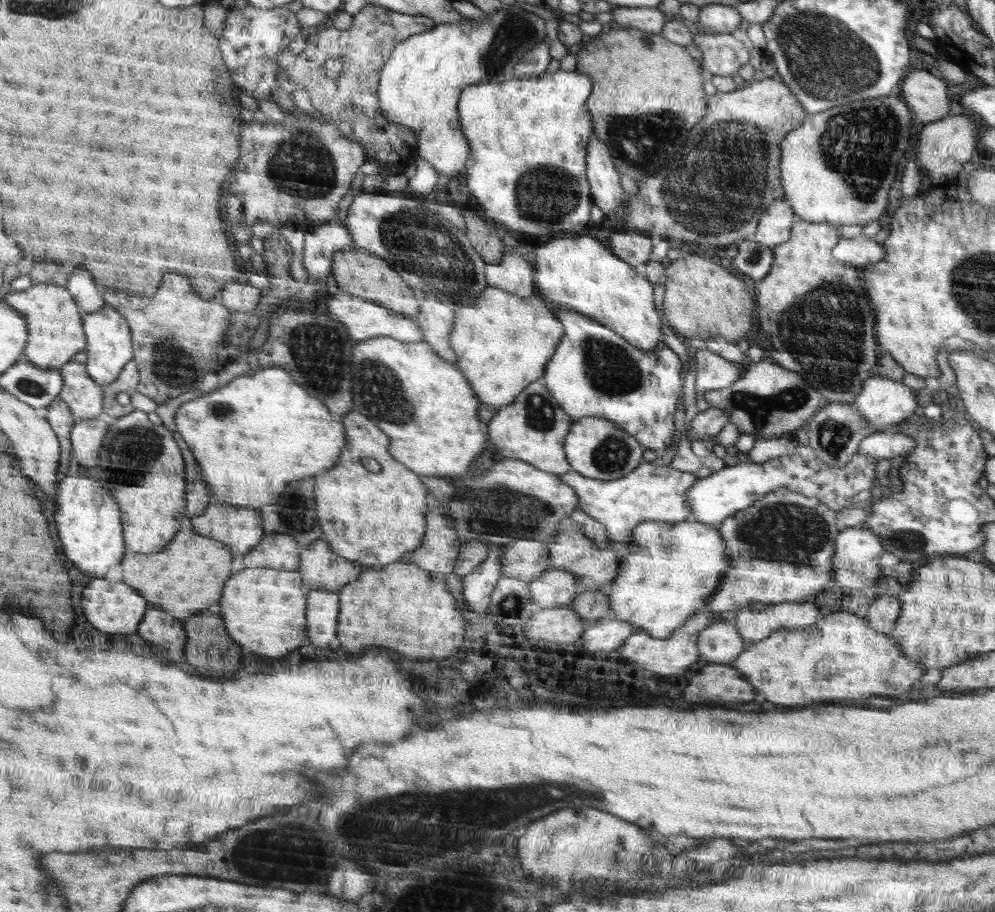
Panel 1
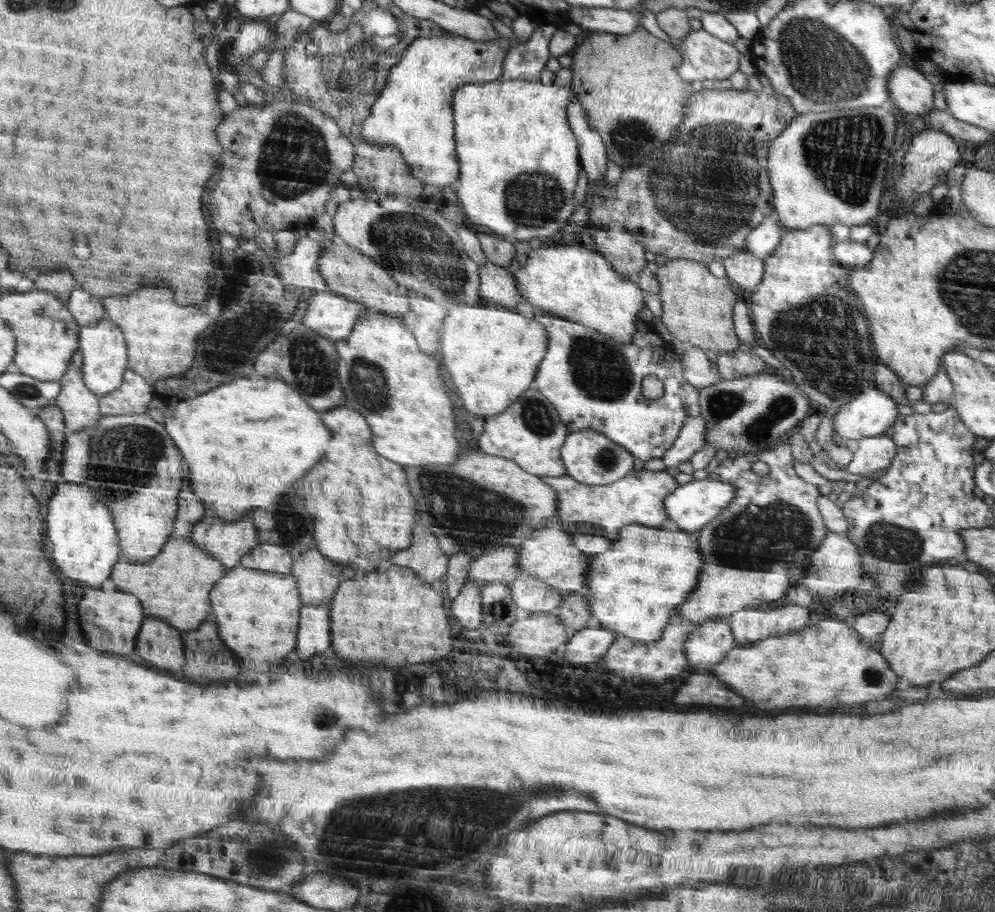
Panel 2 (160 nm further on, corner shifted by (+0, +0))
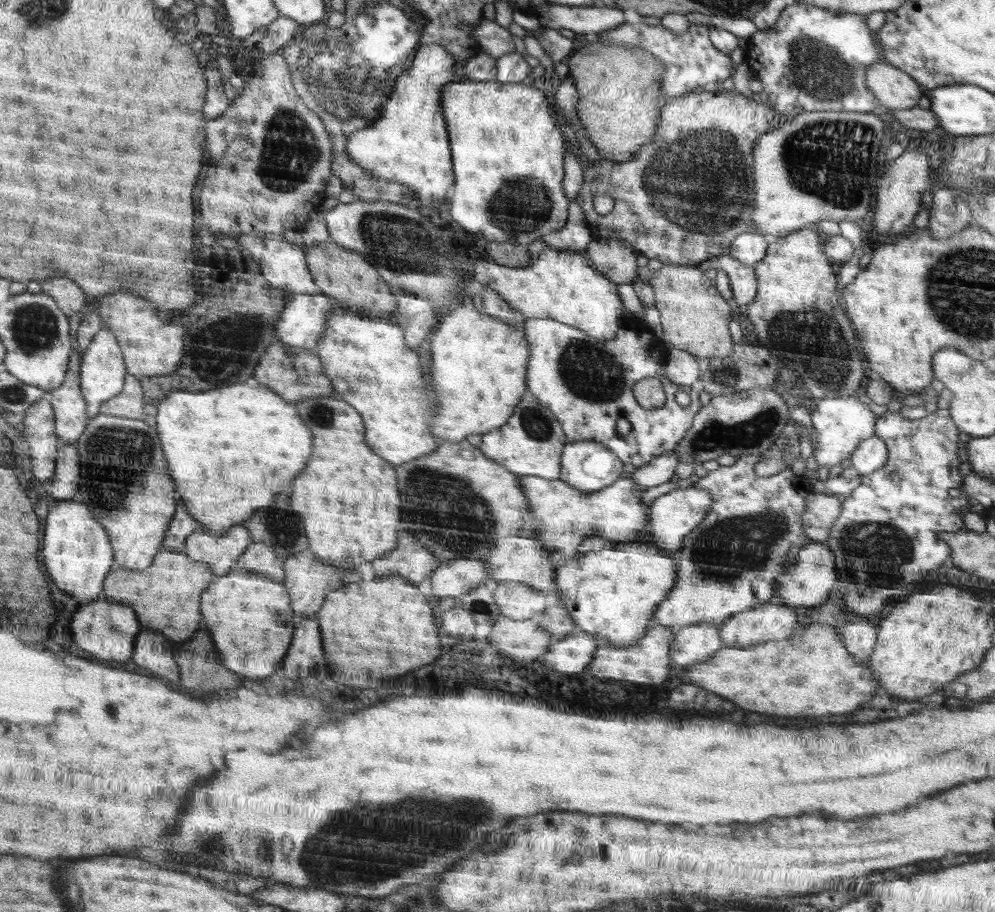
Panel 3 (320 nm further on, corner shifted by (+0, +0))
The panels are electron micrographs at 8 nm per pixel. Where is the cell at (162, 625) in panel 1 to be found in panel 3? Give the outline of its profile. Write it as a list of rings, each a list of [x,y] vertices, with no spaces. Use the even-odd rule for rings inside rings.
[[[142,629],[138,634],[138,648],[134,650],[132,661],[140,668],[149,670],[150,674],[171,683],[178,680],[178,667],[172,658],[172,644],[156,630]]]

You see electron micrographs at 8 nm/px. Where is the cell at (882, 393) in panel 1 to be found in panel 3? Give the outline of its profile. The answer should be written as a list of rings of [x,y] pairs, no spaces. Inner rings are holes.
[[[842,396],[814,402],[810,409],[810,418],[816,429],[816,442],[818,442],[814,460],[818,466],[831,469],[836,464],[848,460],[862,441],[875,435],[875,422],[878,416],[874,415],[868,404],[860,401],[858,396]]]

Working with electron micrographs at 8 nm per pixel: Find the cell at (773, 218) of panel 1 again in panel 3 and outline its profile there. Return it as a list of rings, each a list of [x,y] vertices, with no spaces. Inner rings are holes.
[[[754,229],[738,236],[728,255],[742,264],[755,266],[768,256],[769,240],[768,236],[760,234],[757,229]]]

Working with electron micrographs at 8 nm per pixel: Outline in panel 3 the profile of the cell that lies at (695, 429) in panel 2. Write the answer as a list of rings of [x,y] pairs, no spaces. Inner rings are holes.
[[[672,450],[665,455],[657,457],[654,461],[637,467],[632,473],[633,484],[639,488],[654,488],[670,481],[675,474],[679,460],[678,455]]]

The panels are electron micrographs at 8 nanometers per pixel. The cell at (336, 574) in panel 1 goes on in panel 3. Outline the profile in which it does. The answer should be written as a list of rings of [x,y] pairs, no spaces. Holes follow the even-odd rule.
[[[299,552],[298,554],[286,557],[284,559],[285,577],[284,585],[289,588],[289,594],[294,602],[294,610],[298,610],[298,618],[308,620],[314,618],[316,612],[320,610],[326,594],[334,592],[336,588],[342,588],[346,582],[356,582],[360,580],[359,572],[352,570],[338,570],[334,566],[322,564],[316,560],[316,556],[312,552]]]

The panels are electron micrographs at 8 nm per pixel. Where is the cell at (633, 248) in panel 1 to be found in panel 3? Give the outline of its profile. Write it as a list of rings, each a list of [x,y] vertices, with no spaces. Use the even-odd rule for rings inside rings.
[[[621,238],[593,239],[587,245],[586,254],[598,271],[618,284],[632,284],[638,274],[636,252]]]

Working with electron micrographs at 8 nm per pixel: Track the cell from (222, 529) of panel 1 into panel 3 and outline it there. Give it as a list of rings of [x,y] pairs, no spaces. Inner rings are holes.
[[[241,524],[234,525],[222,535],[213,534],[201,526],[186,539],[183,552],[212,566],[216,577],[220,577],[236,567],[241,554],[253,543],[250,530]]]

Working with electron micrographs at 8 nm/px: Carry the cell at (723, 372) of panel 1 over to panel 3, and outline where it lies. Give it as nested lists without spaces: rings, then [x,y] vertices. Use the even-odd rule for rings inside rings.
[[[669,346],[666,351],[667,355],[663,366],[666,378],[676,384],[691,385],[698,388],[704,374],[698,368],[696,356]]]

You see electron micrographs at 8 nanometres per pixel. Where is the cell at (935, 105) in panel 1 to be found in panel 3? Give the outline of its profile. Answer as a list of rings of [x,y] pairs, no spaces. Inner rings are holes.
[[[875,62],[868,66],[865,70],[865,83],[868,90],[877,98],[882,110],[910,110],[918,103],[923,96],[924,89],[903,70],[897,69],[895,66],[886,62]]]

